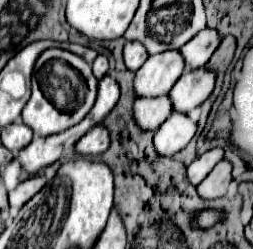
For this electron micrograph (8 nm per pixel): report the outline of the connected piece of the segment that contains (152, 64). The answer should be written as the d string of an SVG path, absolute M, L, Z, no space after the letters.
M177 51L151 55L135 73L133 89L137 97L163 97L181 77L185 65Z

